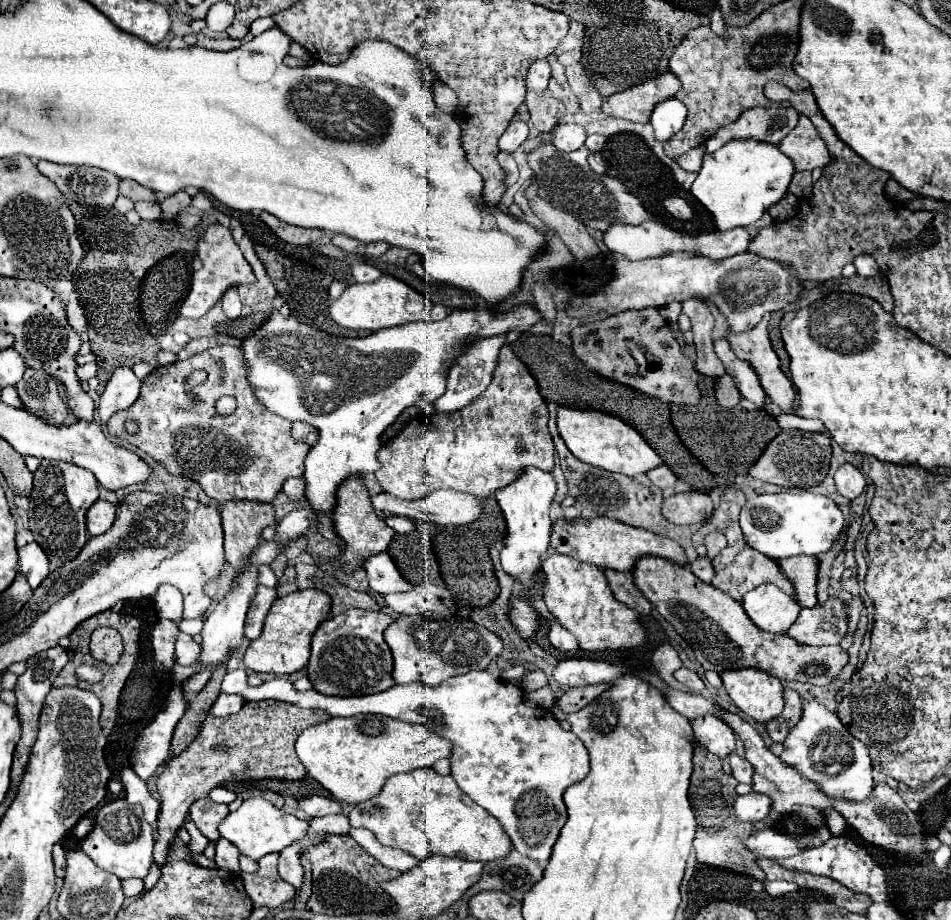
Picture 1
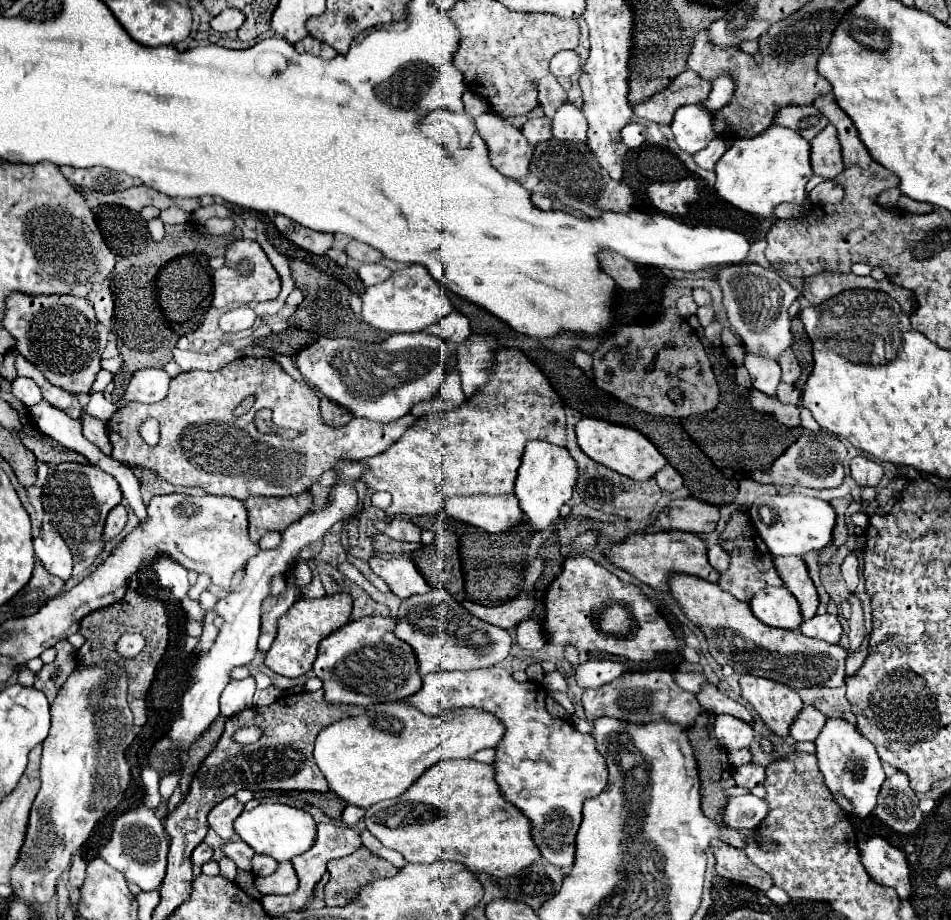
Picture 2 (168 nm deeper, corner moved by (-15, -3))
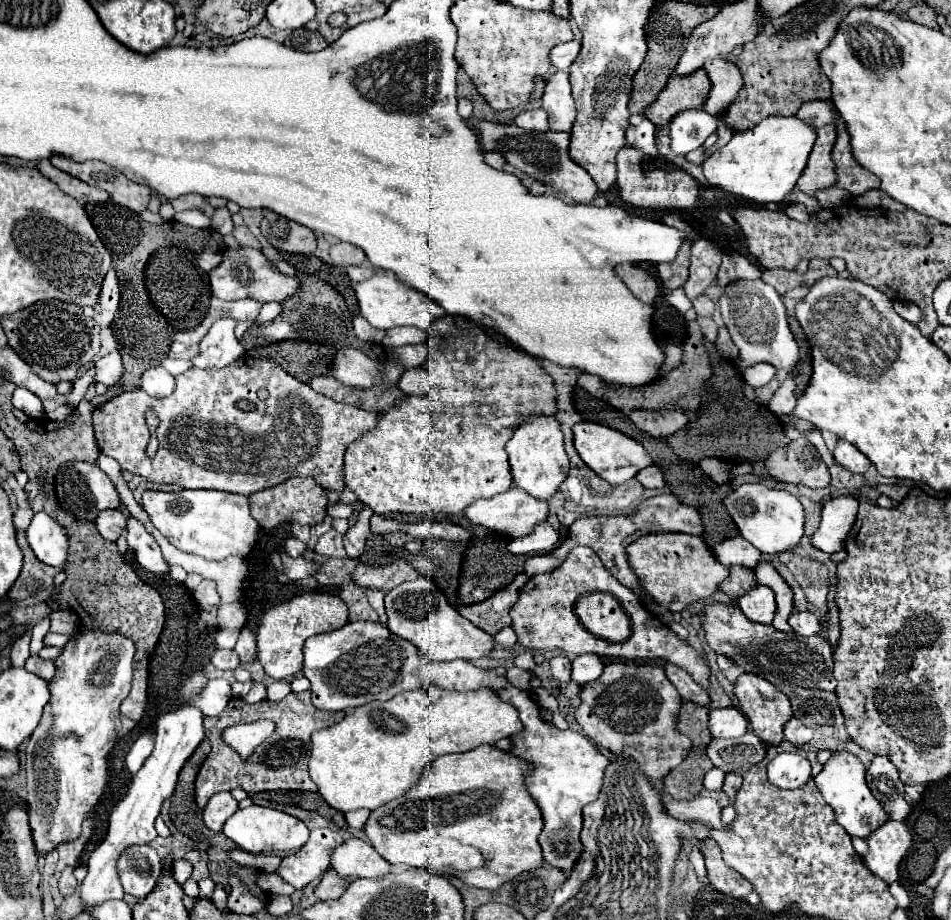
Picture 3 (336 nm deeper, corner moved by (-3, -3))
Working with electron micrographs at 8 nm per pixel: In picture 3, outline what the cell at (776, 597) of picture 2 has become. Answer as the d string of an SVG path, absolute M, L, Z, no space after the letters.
M756 585L754 589L750 589L738 599L738 607L750 621L770 625L776 613L774 591L766 585Z

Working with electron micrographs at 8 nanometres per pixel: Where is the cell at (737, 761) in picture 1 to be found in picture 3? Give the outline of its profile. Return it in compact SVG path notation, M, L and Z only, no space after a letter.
M728 773L728 775L726 775L722 791L726 793L730 805L734 805L734 801L736 801L736 793L738 793L740 785L742 785L742 777L740 777L740 775L736 775L736 773Z

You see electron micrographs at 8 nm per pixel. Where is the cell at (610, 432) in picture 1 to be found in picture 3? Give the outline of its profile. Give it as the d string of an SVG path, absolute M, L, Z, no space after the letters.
M590 421L576 423L572 431L574 431L574 445L576 445L576 451L580 453L582 461L594 473L598 473L602 479L606 479L612 485L620 485L628 479L636 477L636 473L642 471L644 467L652 465L652 459L646 453L646 449L638 441L626 437L620 431L614 431L610 427L604 427L600 423L590 423Z

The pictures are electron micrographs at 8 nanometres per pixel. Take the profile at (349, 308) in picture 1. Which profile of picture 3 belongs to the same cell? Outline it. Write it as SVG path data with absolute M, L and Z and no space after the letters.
M376 271L370 279L360 281L356 285L356 297L360 303L362 317L372 327L384 329L384 331L390 327L396 327L396 325L412 325L412 327L420 327L420 329L428 331L432 321L446 315L438 307L438 303L434 303L426 295L420 295L420 291L412 291L410 287L404 287L402 283L398 283L396 275L392 275L390 271Z

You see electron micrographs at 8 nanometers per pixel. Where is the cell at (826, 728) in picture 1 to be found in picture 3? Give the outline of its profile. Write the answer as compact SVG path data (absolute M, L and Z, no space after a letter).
M848 751L836 753L830 761L824 763L824 769L814 777L820 793L824 795L826 803L836 813L836 821L846 829L848 835L866 839L872 831L876 831L880 825L884 825L890 817L884 805L872 795L870 787L866 785L866 767Z

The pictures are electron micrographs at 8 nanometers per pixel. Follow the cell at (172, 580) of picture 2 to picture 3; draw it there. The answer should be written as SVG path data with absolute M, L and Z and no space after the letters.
M128 517L128 545L130 549L136 553L138 563L146 569L152 571L156 575L166 573L168 571L168 563L162 557L162 551L158 547L158 543L154 541L154 537L144 529L144 525L140 521L136 521L134 517Z

